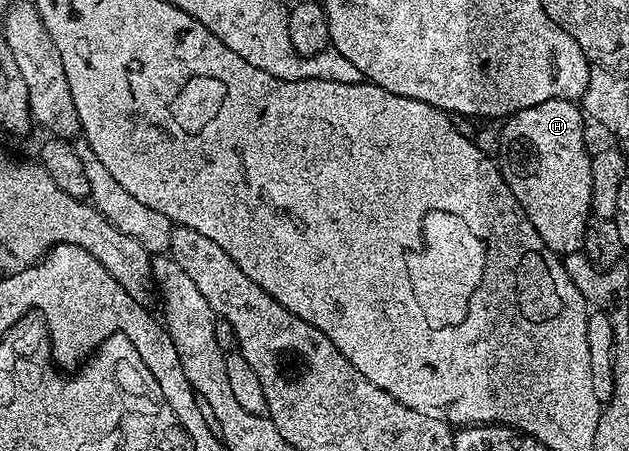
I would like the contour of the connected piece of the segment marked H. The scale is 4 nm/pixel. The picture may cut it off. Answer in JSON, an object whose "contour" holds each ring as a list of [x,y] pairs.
{"contour":[[[554,98],[533,108],[518,110],[502,123],[503,131],[499,134],[497,161],[505,184],[509,184],[513,196],[517,196],[521,208],[525,208],[533,228],[537,228],[537,236],[541,236],[548,248],[560,256],[582,251],[587,223],[592,217],[591,154],[583,139],[583,122],[585,115],[572,99]]]}

